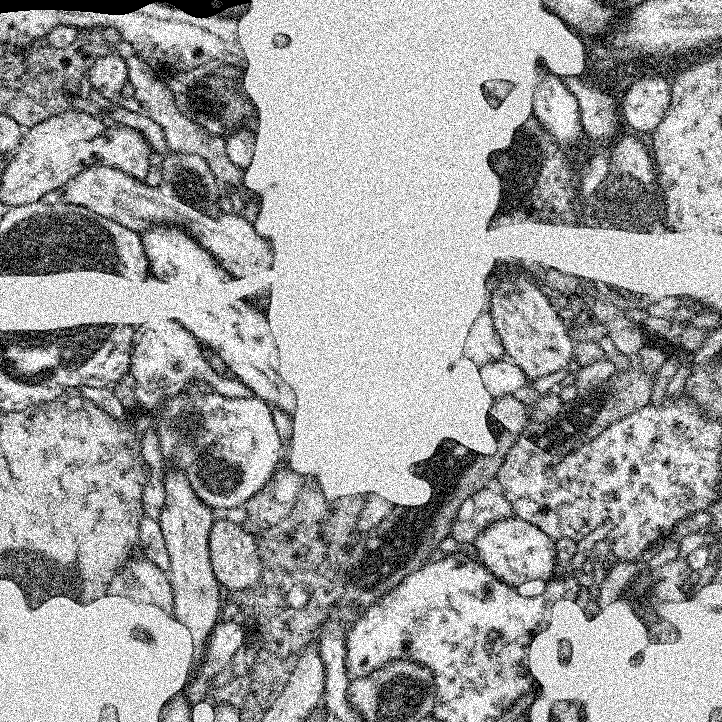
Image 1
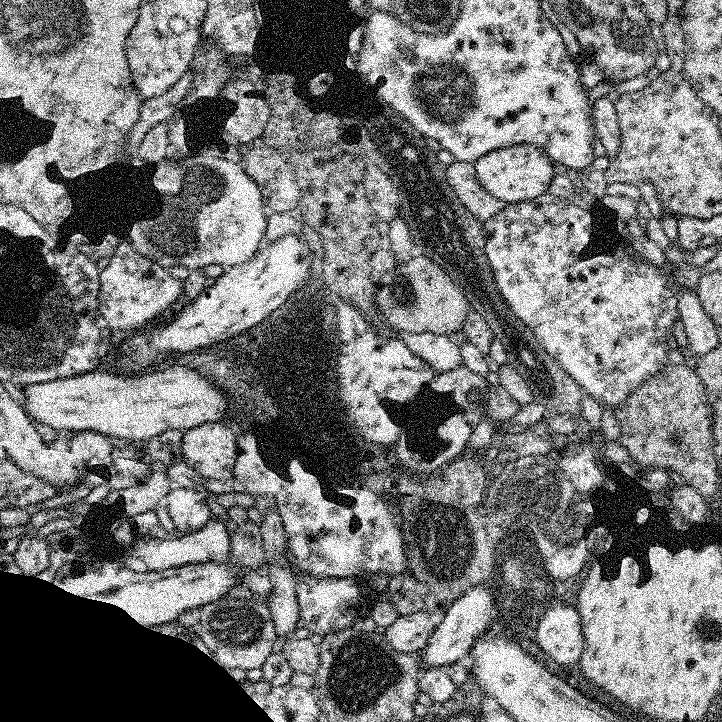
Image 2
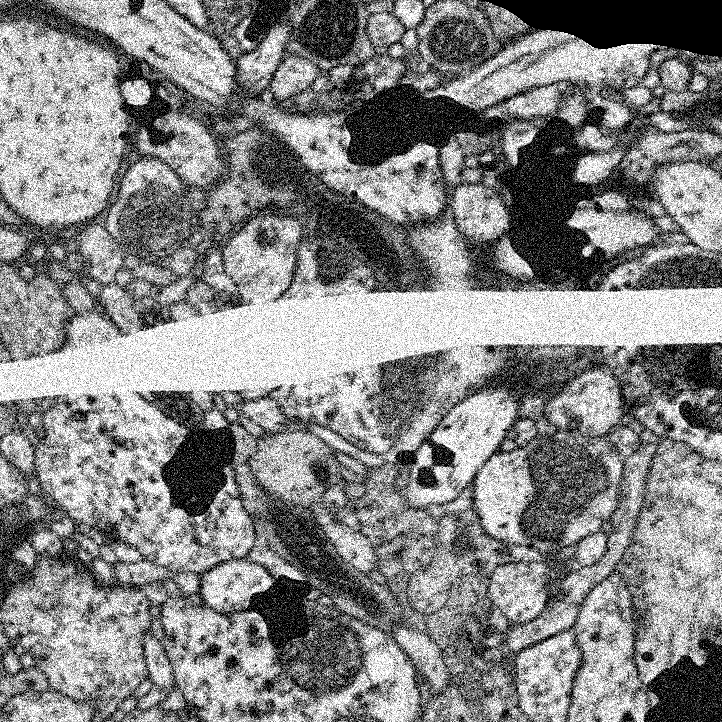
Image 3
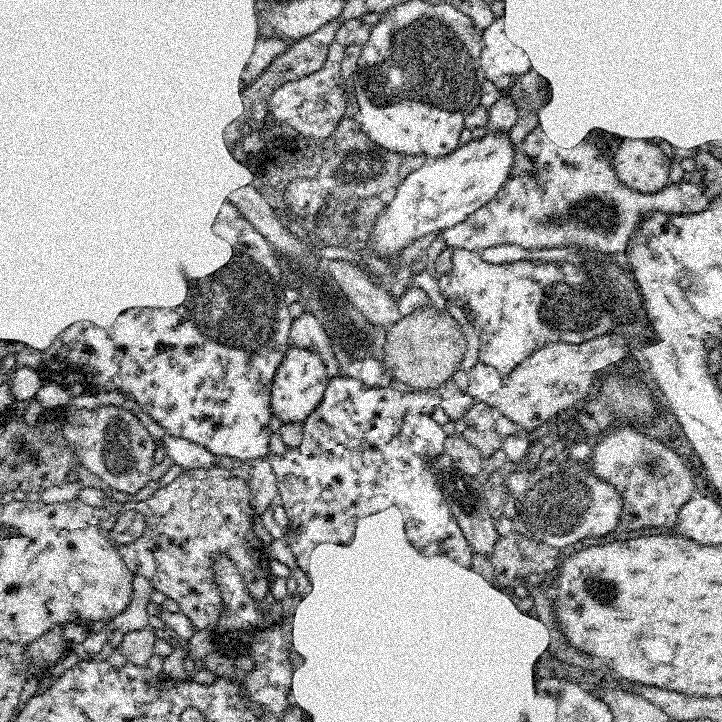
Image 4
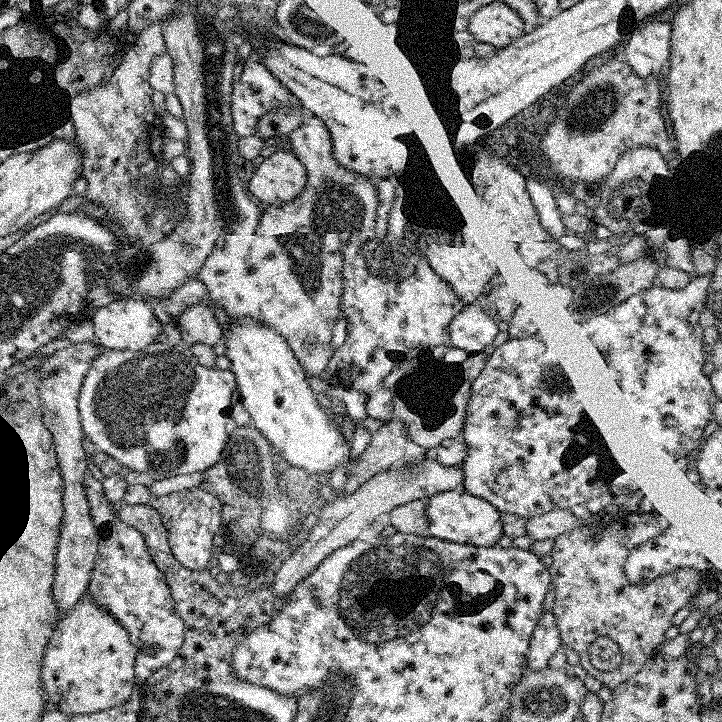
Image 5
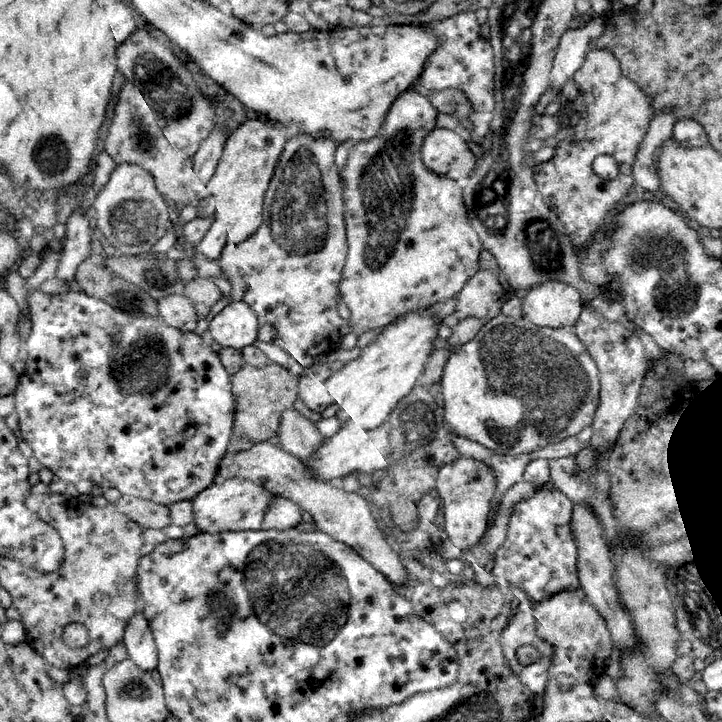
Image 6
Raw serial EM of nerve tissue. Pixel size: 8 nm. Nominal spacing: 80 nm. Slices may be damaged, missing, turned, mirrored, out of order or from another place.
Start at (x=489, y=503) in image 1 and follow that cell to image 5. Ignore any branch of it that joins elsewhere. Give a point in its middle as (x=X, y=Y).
(x=409, y=519)

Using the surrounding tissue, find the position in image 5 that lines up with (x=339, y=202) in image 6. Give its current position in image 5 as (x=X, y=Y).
(x=387, y=228)

